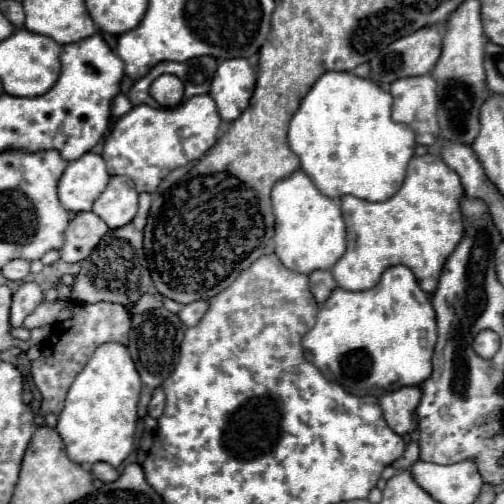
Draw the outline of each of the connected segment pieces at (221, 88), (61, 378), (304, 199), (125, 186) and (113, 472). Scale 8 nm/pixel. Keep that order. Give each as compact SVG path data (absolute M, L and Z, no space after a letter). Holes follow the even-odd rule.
M239 57L239 59L227 59L227 61L219 63L219 67L213 75L213 81L211 81L209 95L211 95L211 99L215 99L221 119L231 123L231 121L239 119L239 115L247 109L253 89L255 89L255 69L251 67L251 63L247 59Z
M81 303L75 305L73 315L69 317L69 325L57 325L55 333L47 339L43 347L43 355L37 361L31 361L31 377L35 387L39 389L43 401L39 415L45 417L49 413L59 415L63 411L65 395L75 379L75 375L85 367L97 345L103 343L121 343L127 345L127 337L131 331L131 317L123 305L115 303ZM65 325L65 327L63 327Z
M295 171L291 177L279 181L273 187L271 201L275 211L275 255L281 263L303 275L317 269L331 269L347 249L345 223L337 201L321 195L303 171Z
M111 177L107 189L95 199L93 213L111 229L131 223L137 211L137 191L127 177Z
M95 463L95 465L91 467L91 471L93 471L93 475L95 475L97 479L101 479L103 483L111 483L111 481L115 481L115 479L119 477L119 471L117 471L115 467L111 467L109 463Z

